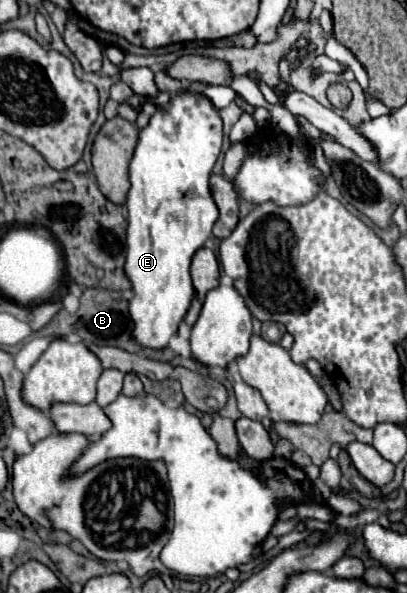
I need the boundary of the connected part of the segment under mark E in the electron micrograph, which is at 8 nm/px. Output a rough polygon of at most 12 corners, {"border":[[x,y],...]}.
{"border":[[157,106],[129,166],[131,338],[163,350],[219,216],[217,108]]}

